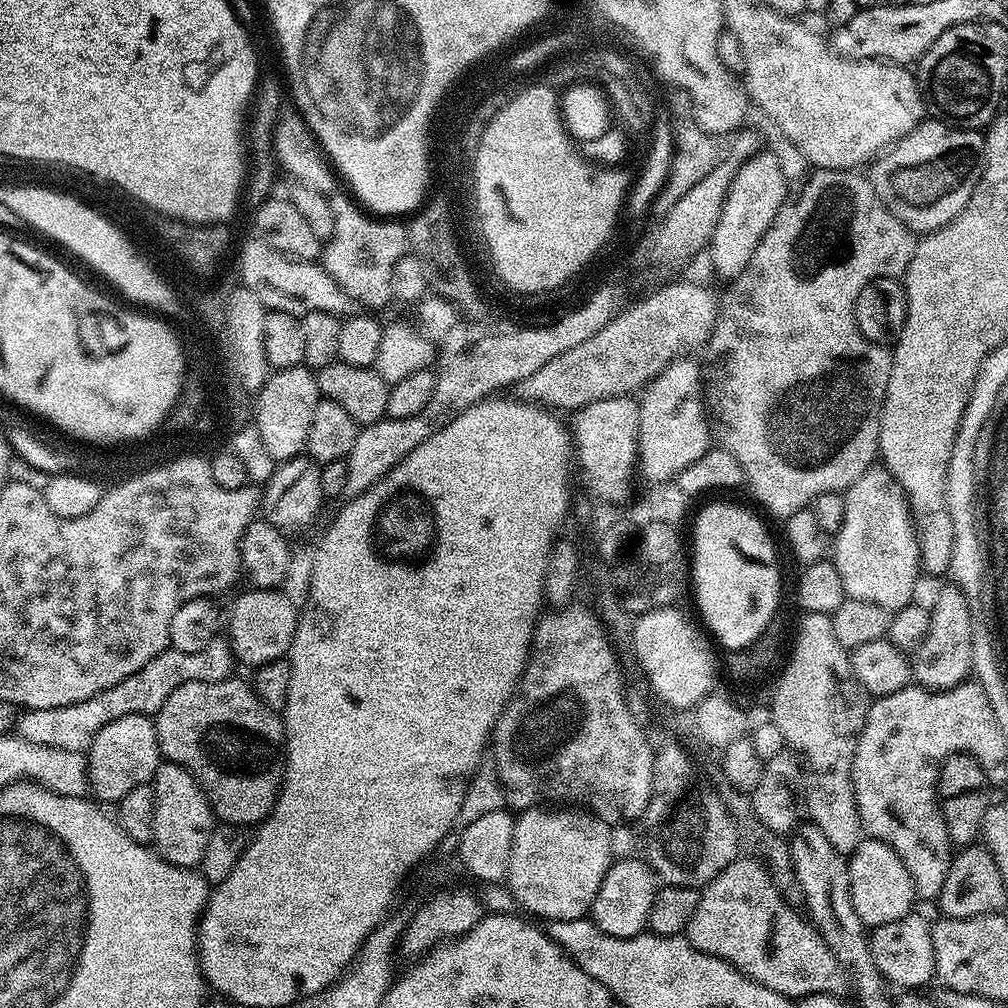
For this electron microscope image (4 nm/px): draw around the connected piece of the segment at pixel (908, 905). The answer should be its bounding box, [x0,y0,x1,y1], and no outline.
[848,838,918,929]

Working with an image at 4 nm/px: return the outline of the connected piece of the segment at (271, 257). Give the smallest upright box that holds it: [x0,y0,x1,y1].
[239,238,354,318]

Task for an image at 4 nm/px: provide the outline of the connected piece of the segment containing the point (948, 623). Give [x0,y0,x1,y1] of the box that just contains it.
[914,582,972,692]

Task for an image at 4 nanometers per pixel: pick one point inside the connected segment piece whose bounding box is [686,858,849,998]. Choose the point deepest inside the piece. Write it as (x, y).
(742, 918)

